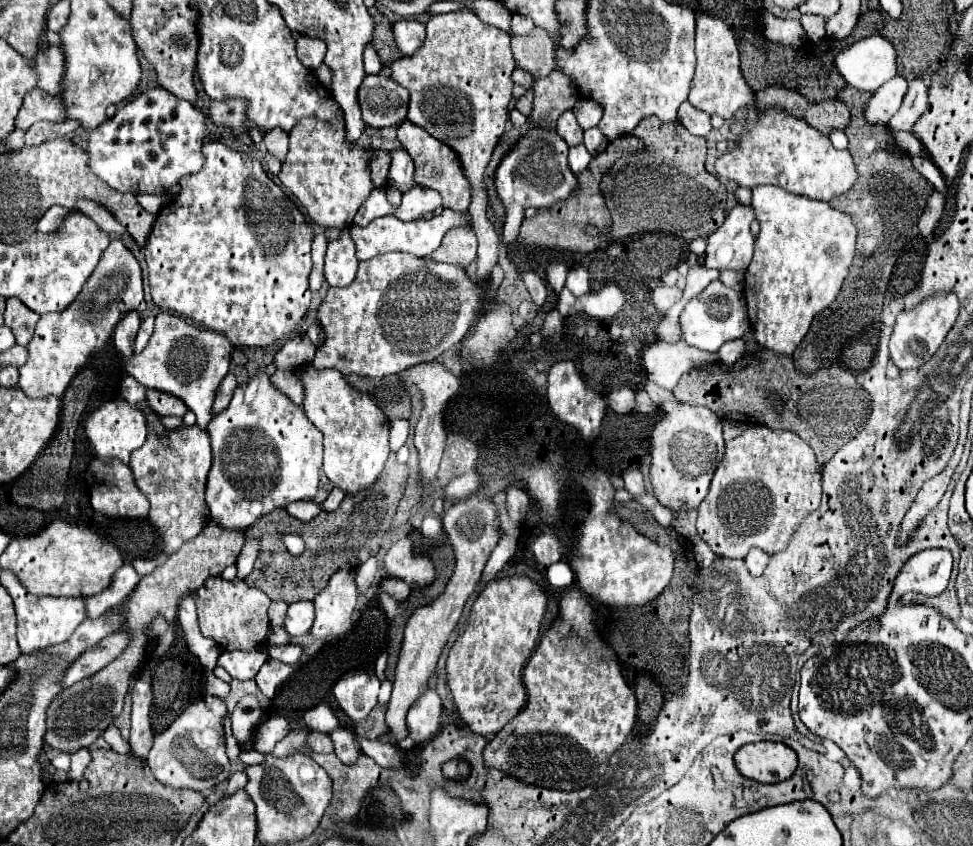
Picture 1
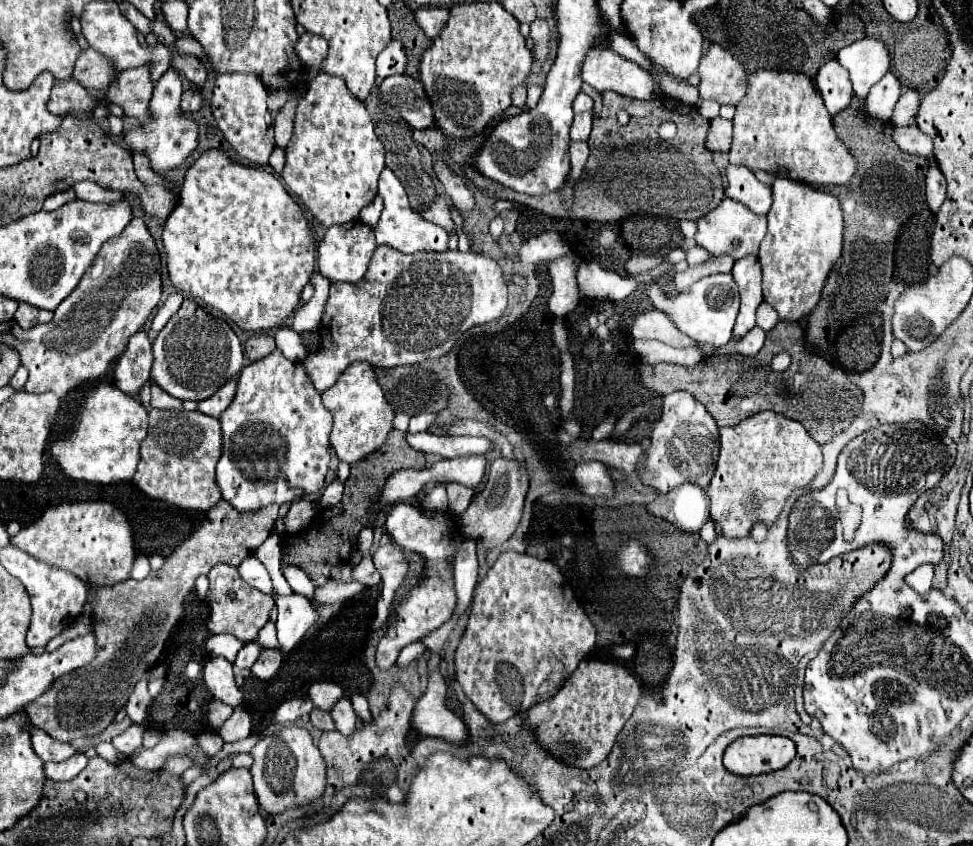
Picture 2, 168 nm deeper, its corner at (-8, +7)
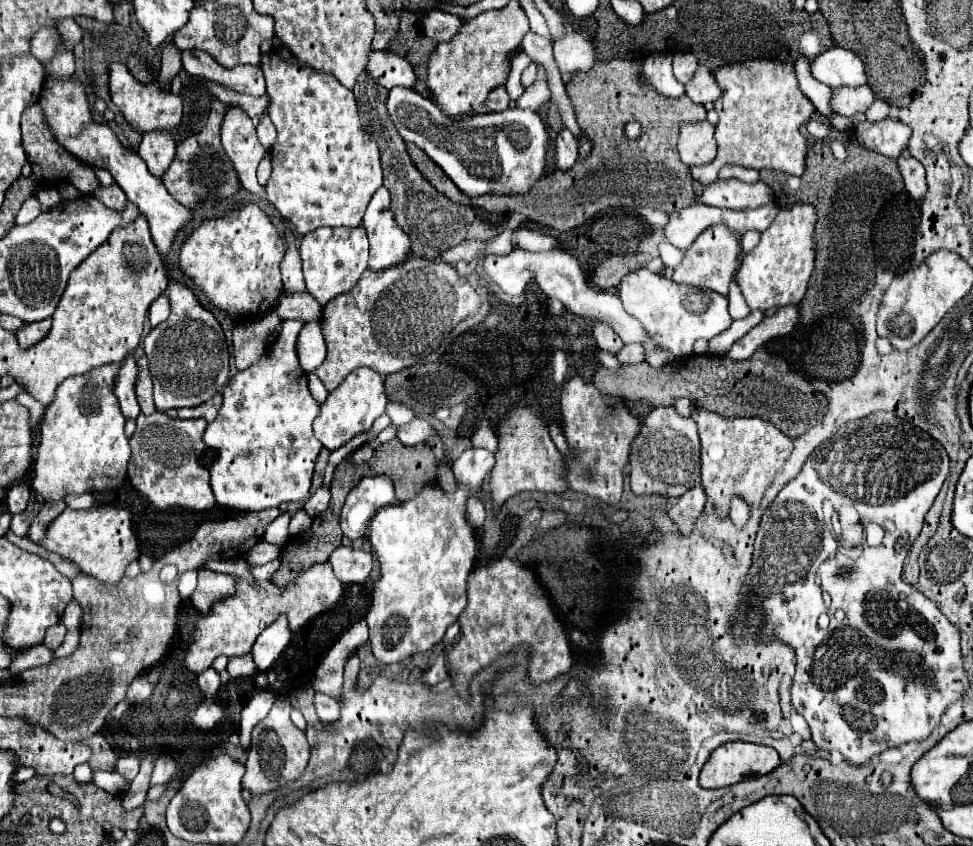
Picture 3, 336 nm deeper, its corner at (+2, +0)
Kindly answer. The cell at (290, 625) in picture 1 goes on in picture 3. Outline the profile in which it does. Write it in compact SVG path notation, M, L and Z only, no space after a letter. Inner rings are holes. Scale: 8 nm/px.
M280 614L280 618L276 618L276 622L272 622L254 642L252 646L252 656L254 662L260 670L266 670L272 666L272 662L284 652L284 648L290 644L292 640L292 630L288 630L288 618L284 614Z

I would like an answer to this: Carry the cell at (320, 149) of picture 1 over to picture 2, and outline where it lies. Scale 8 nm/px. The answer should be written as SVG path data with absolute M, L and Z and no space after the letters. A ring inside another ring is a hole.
M320 73L302 99L298 99L294 113L294 135L286 147L286 165L280 177L294 195L300 197L304 207L314 219L324 225L348 223L358 219L358 213L370 205L378 193L378 177L384 169L384 147L374 133L374 123L366 111L366 103L356 99L346 87L342 77Z

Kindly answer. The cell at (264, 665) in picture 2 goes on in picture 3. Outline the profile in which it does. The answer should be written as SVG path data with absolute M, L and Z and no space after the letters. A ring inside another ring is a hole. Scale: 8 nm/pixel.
M244 654L244 656L238 656L238 658L230 658L228 662L228 668L232 678L242 678L242 676L254 676L258 674L258 666L254 664L252 660L252 654Z

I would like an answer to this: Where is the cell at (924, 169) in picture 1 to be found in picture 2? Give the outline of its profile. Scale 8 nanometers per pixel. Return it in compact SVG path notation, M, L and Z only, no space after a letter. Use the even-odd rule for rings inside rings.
M918 125L908 127L894 127L892 131L894 143L912 155L922 155L926 159L932 159L932 139L918 129Z

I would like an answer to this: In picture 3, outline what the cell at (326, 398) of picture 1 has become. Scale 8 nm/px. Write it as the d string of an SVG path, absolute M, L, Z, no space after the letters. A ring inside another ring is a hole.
M368 368L352 370L344 382L328 394L322 402L322 410L314 420L314 436L328 448L330 452L346 446L352 438L370 432L374 420L386 412L386 394L384 394L384 378Z

